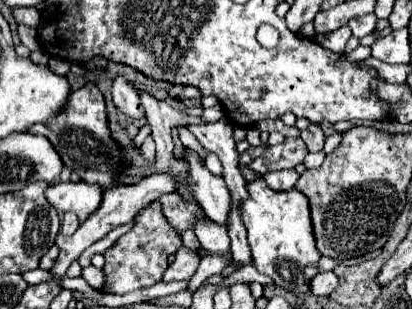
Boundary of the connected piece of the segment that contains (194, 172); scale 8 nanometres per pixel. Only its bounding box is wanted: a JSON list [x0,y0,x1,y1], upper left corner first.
[183,151,231,225]

